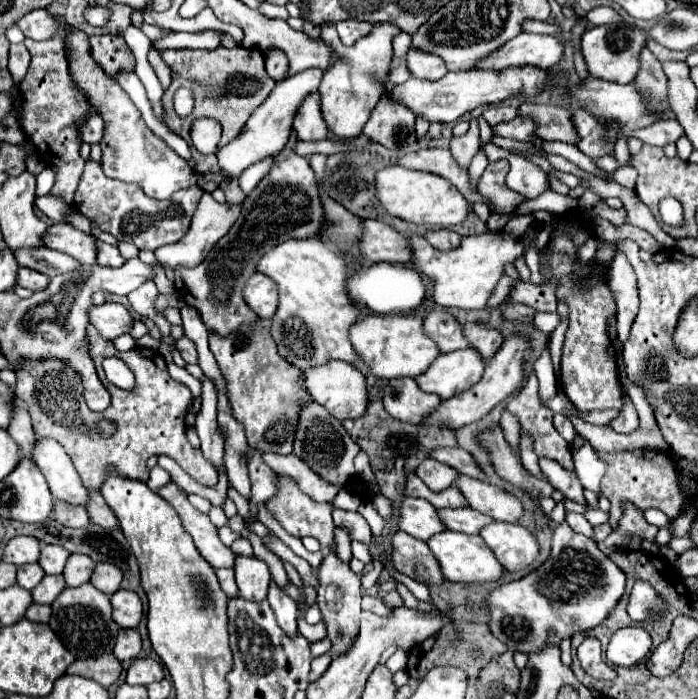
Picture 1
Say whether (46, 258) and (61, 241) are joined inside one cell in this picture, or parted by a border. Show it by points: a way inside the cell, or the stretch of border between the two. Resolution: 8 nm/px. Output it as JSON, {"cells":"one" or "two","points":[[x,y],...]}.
{"cells":"two","points":[[45,246],[48,246],[50,249],[65,253],[66,255],[70,255],[70,257],[73,257],[76,261],[78,261],[78,263],[81,264]]}

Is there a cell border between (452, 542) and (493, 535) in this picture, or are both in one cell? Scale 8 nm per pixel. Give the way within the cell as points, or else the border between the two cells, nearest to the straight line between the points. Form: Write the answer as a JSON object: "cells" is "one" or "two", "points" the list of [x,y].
{"cells":"two","points":[[479,536],[486,542],[486,545],[490,546],[490,549],[495,553],[496,559],[503,565],[505,570]]}

